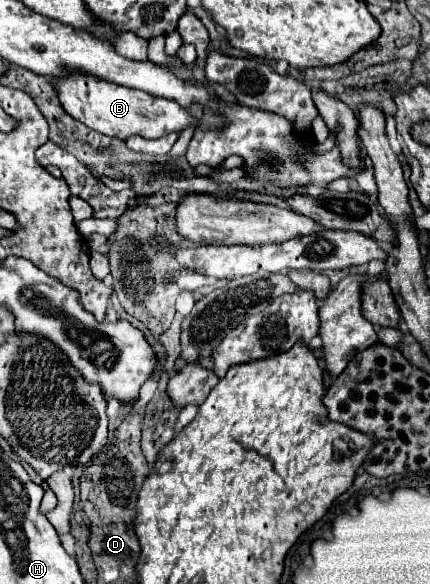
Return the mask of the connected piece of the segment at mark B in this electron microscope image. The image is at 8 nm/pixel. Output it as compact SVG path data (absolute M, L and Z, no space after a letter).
M70 75L62 79L54 79L54 87L68 115L72 115L74 119L80 119L86 127L110 137L126 139L132 135L140 135L140 137L158 139L170 133L180 133L186 127L192 127L198 123L198 119L188 109L180 107L174 99L154 97L146 91L122 87L90 75Z

